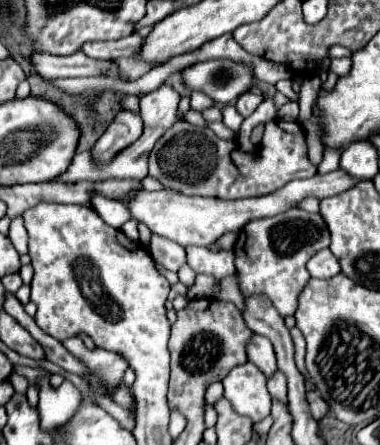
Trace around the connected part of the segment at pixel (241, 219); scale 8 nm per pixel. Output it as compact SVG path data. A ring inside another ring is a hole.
M338 169L330 175L314 175L310 179L298 179L290 181L286 187L252 199L236 199L236 201L222 201L222 199L210 199L210 197L186 197L182 193L174 191L136 191L132 199L128 201L128 209L136 221L142 221L150 231L168 237L176 241L182 247L188 245L202 245L208 247L214 241L218 241L224 233L240 231L246 221L260 219L266 215L278 215L278 211L296 207L296 203L308 195L314 195L318 199L332 197L338 193L344 193L352 189L360 179L348 175L346 171Z

